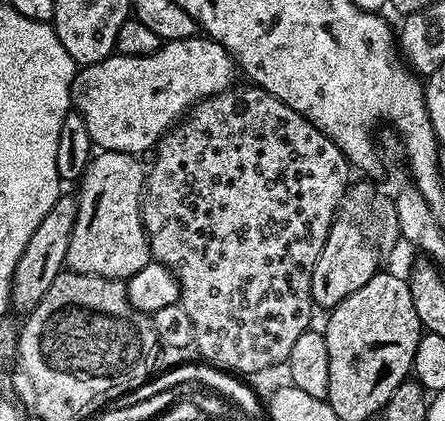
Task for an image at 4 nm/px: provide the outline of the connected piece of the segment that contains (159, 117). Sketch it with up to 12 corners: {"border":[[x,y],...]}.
{"border":[[215,39],[80,66],[99,151],[150,152],[236,82]]}

